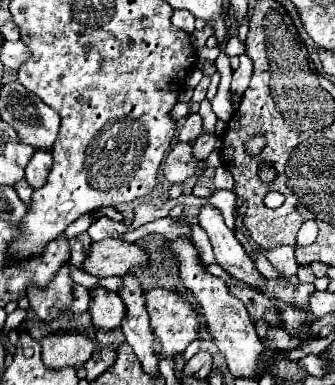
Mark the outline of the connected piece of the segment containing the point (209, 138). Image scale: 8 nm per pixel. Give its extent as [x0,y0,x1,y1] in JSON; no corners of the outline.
[194,131,216,159]

